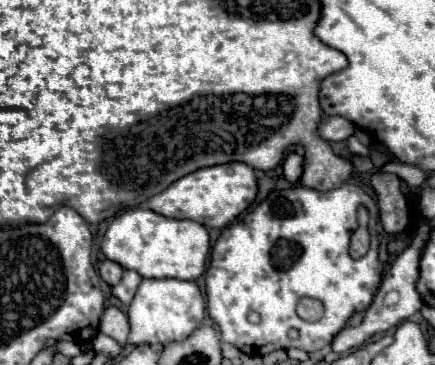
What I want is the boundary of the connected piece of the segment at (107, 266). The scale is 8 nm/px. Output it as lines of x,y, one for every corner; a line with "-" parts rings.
104,259
104,261
100,263
100,275
102,275
102,279
104,279
108,285
116,285
116,281
120,281
122,273
124,273
124,269
122,269
122,265
118,265
116,261

